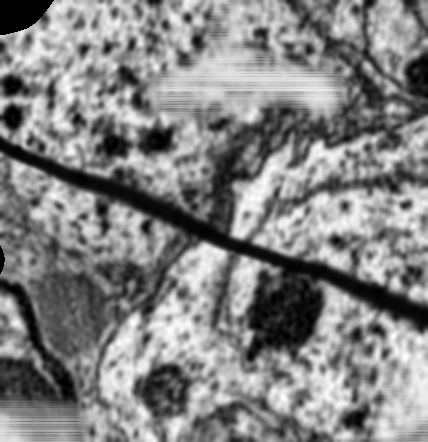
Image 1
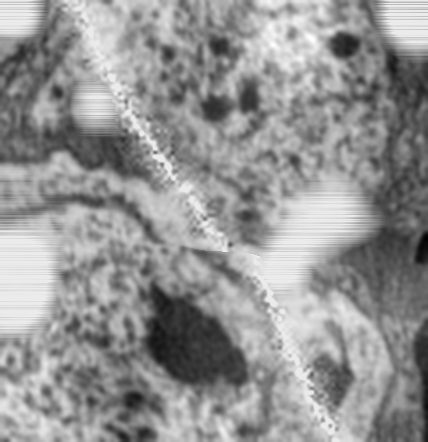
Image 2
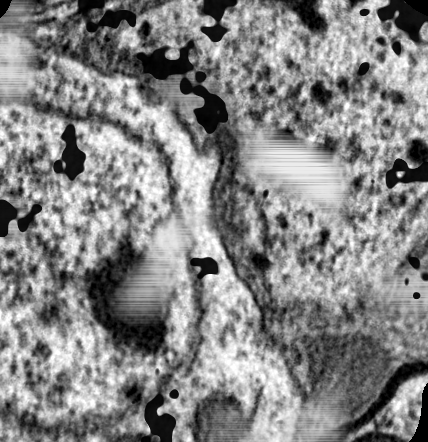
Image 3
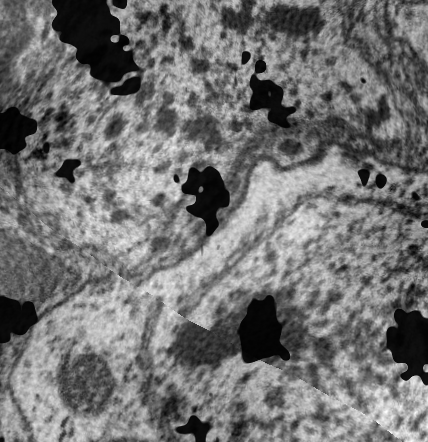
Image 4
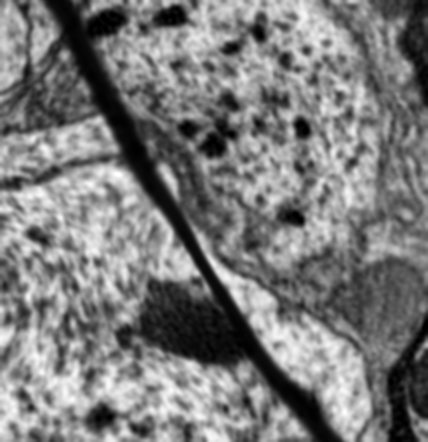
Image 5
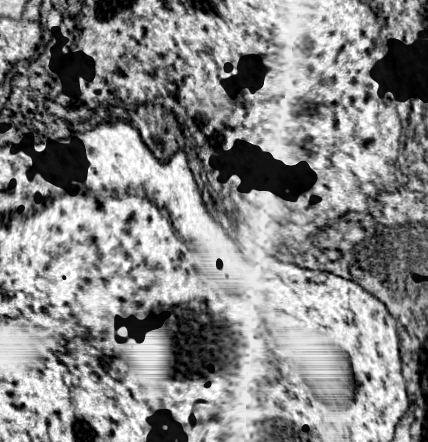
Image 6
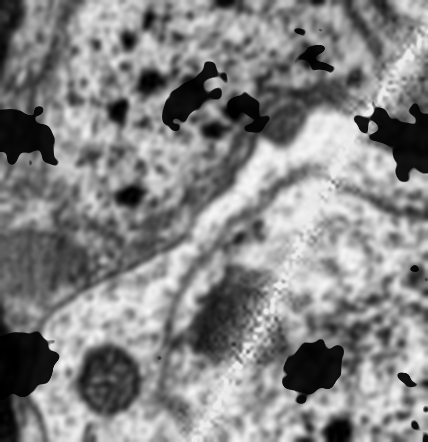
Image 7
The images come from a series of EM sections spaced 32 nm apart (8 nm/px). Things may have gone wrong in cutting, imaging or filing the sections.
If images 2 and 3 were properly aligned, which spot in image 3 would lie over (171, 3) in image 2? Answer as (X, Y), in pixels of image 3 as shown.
(294, 31)

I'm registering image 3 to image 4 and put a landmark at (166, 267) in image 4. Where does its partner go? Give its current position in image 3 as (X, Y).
(244, 282)

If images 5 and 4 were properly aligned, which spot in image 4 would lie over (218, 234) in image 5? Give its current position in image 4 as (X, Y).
(197, 228)

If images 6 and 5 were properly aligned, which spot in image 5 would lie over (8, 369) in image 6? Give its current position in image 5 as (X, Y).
(29, 355)

